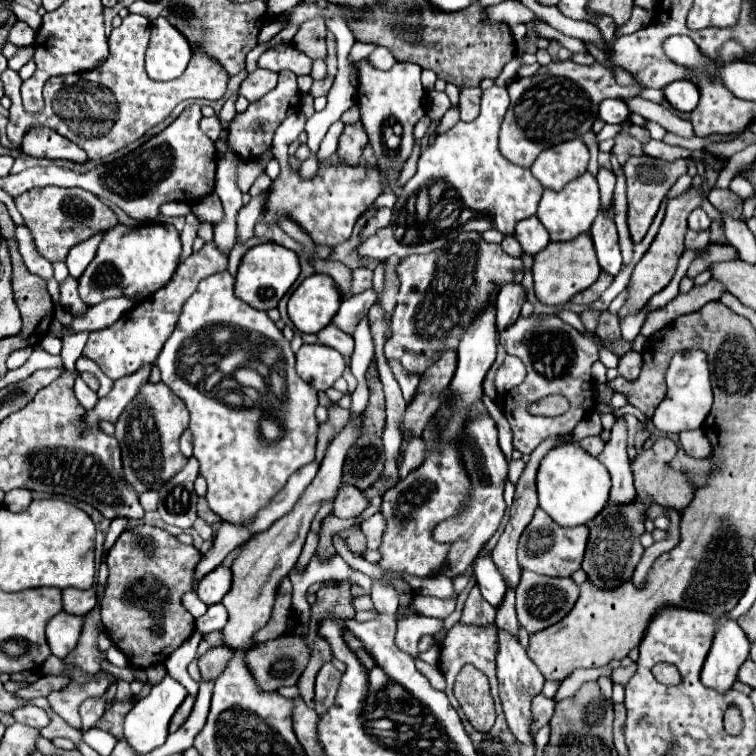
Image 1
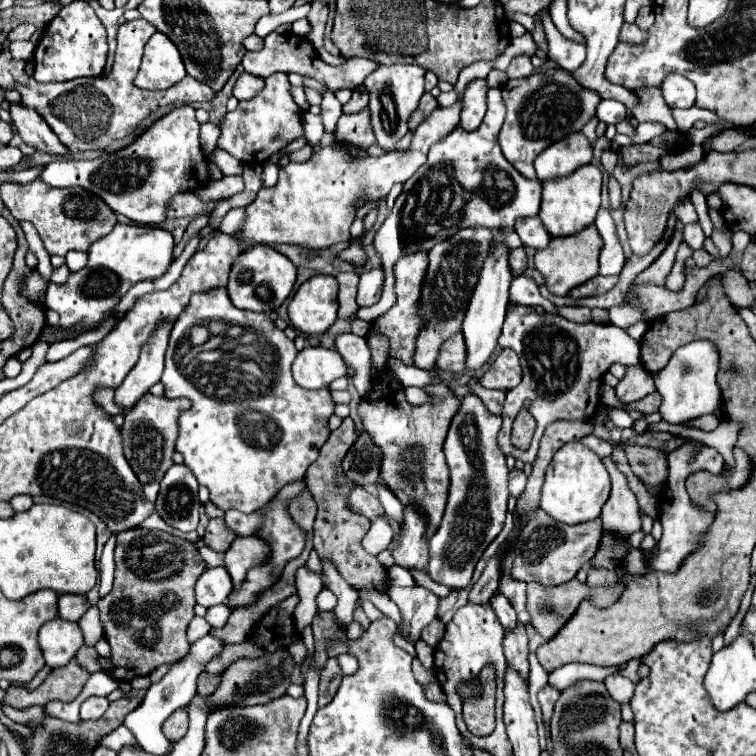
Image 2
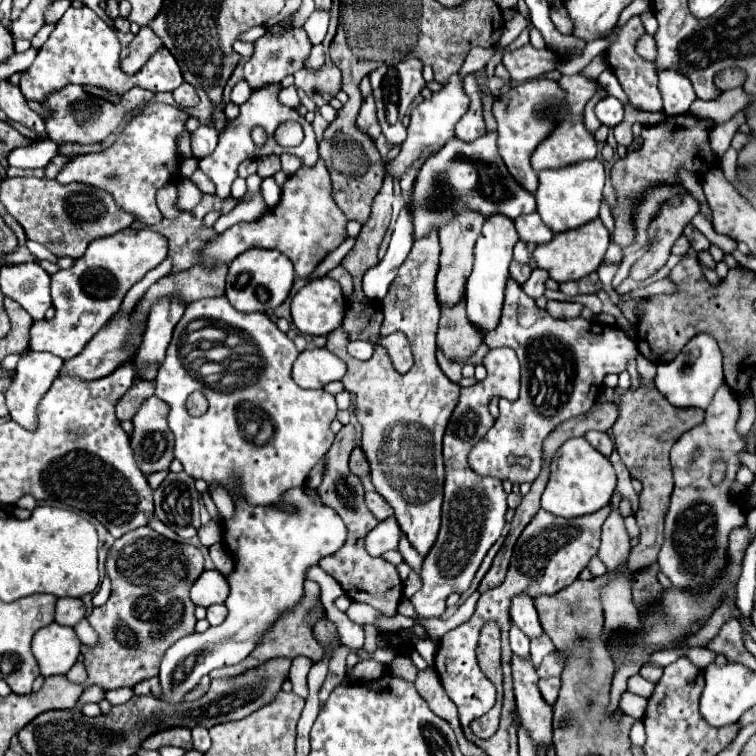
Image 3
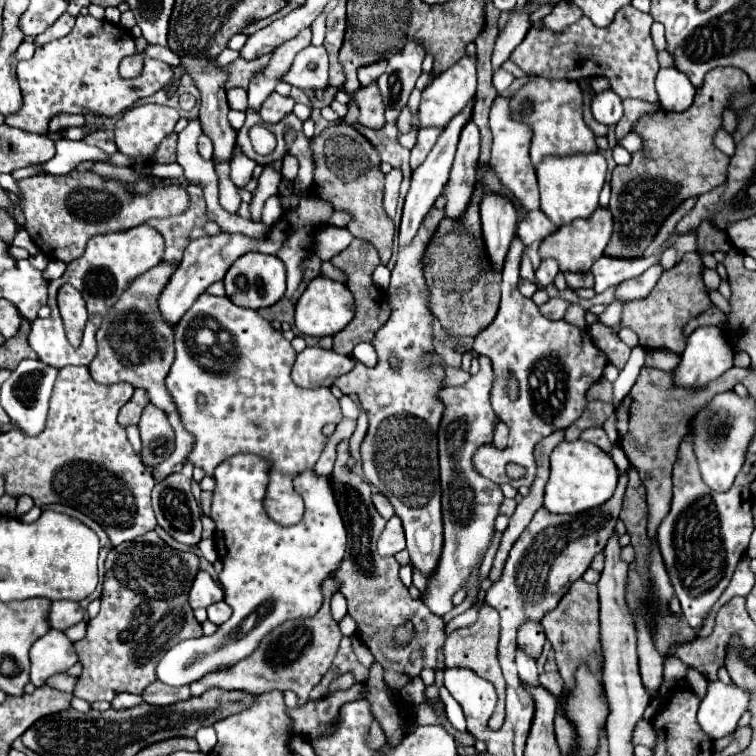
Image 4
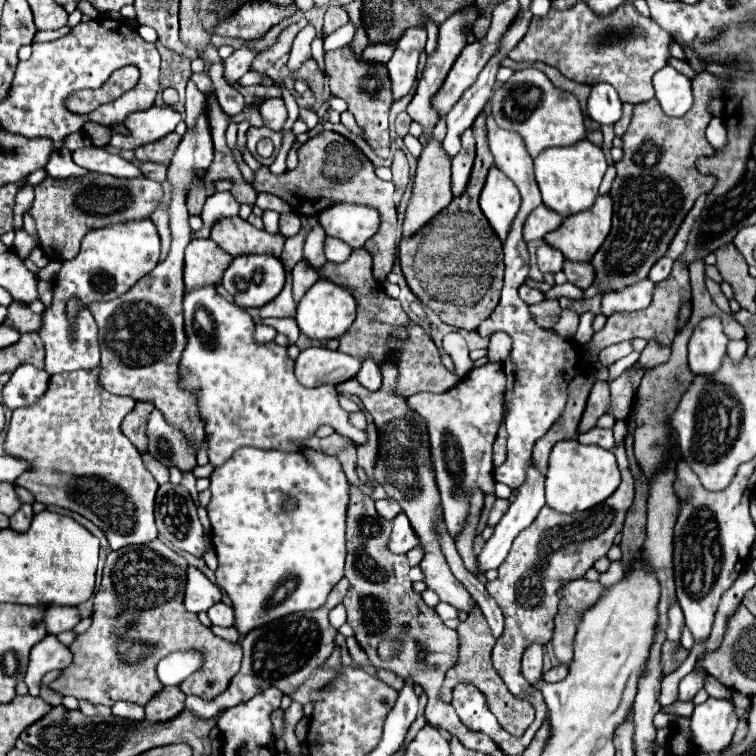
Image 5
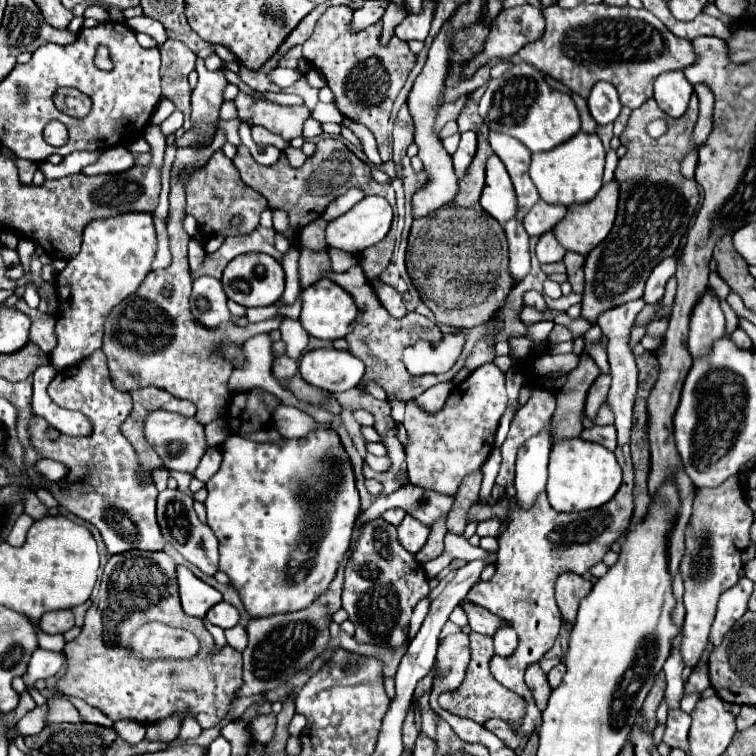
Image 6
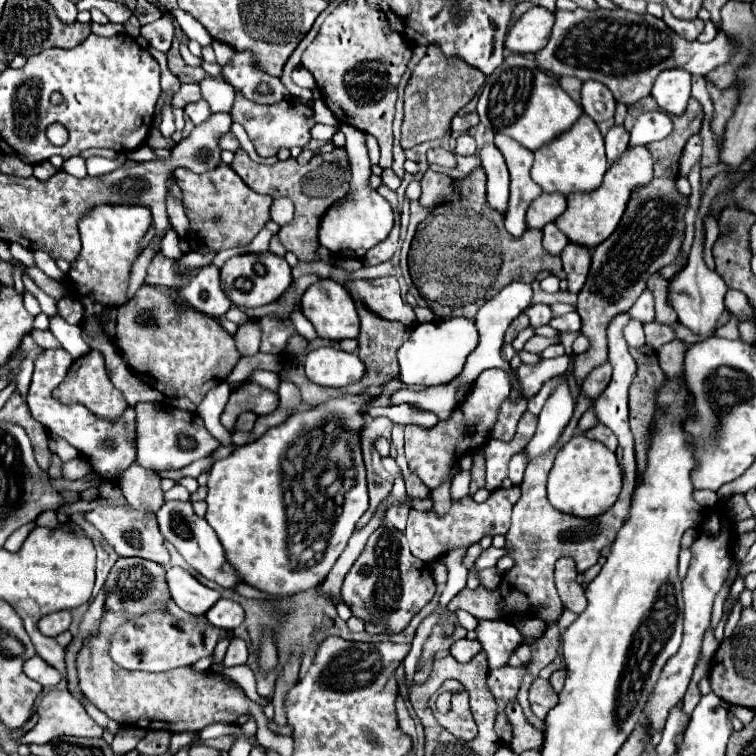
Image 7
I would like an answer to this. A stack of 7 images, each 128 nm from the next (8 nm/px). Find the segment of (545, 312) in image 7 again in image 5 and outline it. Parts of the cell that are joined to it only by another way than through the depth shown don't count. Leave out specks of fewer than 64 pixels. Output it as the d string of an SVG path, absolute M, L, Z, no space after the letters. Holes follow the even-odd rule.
M524 284L520 288L520 298L526 302L526 304L538 304L544 300L544 292L540 292L538 288L532 288L528 284Z

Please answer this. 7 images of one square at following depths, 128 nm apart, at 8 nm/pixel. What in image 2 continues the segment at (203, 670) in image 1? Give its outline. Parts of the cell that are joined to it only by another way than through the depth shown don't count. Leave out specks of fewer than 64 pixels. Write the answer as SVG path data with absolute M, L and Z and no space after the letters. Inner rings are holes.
M204 672L198 678L198 694L200 696L210 696L218 688L218 684L220 684L220 676L212 676L212 674Z

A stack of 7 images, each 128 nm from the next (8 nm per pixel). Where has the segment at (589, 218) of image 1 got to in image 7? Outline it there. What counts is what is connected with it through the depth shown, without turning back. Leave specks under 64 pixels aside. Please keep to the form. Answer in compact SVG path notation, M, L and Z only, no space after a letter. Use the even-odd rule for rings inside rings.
M582 114L576 124L564 132L564 136L556 136L552 144L544 144L540 152L534 152L532 180L544 192L560 192L564 196L572 192L590 192L596 190L608 170L608 160L604 154L604 138L598 130L598 124Z

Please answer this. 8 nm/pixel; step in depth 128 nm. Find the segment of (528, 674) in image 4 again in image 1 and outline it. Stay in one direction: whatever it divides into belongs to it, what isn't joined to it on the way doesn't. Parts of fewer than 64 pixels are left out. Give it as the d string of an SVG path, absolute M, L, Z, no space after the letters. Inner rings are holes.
M478 556L472 564L472 572L476 574L476 582L482 590L482 596L488 600L488 604L492 604L496 608L496 604L500 604L500 600L504 600L506 584L504 584L502 576L498 574L496 566L492 564L492 558Z

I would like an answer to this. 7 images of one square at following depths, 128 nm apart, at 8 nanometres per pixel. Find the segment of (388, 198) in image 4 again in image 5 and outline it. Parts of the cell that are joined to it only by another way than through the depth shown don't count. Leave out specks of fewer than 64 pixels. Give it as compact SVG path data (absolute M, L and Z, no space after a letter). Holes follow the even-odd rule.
M398 150L394 156L391 166L392 182L396 186L396 192L394 192L394 200L396 204L400 202L406 186L408 186L410 180L410 167L406 157L406 154L402 150ZM404 164L404 168L402 168Z

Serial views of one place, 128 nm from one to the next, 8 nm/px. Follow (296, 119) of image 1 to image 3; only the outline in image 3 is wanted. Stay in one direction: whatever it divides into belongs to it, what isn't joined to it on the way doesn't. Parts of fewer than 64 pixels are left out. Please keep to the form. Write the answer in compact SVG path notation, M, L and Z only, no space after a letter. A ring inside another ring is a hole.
M458 74L450 76L448 82L442 84L442 88L438 92L432 92L430 98L424 98L424 102L418 104L412 110L410 124L408 124L408 126L412 126L412 130L408 130L408 138L402 144L400 154L396 156L396 160L392 160L390 164L386 164L386 170L394 178L398 178L398 176L402 176L412 166L414 160L418 160L422 148L430 146L430 148L434 148L438 152L450 138L454 138L454 126L466 114L468 106L470 106L470 100L468 100L468 94L464 92L464 78L460 78ZM318 160L314 168L300 168L290 176L282 188L282 198L276 208L270 208L260 220L248 224L236 224L226 232L214 236L200 248L200 258L196 264L204 268L214 268L218 264L230 264L238 254L250 248L278 250L288 256L294 264L296 278L308 278L312 270L340 246L346 234L346 216L334 204L330 174L324 162Z

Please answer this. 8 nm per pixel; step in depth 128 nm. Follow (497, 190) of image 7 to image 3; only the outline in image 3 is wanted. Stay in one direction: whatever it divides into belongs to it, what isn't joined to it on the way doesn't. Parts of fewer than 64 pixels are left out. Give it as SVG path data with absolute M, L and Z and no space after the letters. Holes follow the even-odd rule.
M488 216L484 222L484 228L480 232L480 238L476 240L474 248L474 268L466 284L466 310L472 324L482 328L484 332L490 332L500 322L502 302L504 302L504 286L508 280L508 266L512 262L512 248L518 242L518 232L514 228L514 220L508 220L508 216Z

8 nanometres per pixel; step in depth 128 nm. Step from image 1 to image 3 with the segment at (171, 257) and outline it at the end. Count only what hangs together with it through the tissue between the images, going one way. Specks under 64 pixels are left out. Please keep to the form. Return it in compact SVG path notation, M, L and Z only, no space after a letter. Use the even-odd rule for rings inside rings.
M142 228L142 230L120 230L108 238L98 238L94 240L88 250L74 262L72 268L68 270L58 270L52 276L52 306L56 308L56 316L52 320L40 320L34 322L30 328L30 350L34 352L50 352L54 356L60 356L62 360L70 360L74 356L78 356L84 346L88 344L88 340L120 310L122 298L126 296L126 292L144 278L146 272L150 272L152 268L156 268L168 254L168 242L164 240L164 236L160 236L154 230Z

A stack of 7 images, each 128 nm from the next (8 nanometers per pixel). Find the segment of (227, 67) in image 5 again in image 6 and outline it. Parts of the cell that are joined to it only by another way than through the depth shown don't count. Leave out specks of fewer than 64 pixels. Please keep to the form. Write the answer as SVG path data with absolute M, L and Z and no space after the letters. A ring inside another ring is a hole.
M196 58L196 72L198 72L198 86L192 92L194 130L214 134L218 110L220 110L220 104L222 104L222 92L228 84L226 78L224 78L224 68L210 72L204 66L204 60ZM190 166L180 172L176 180L172 180L170 186L170 214L168 214L168 240L170 240L170 252L172 252L172 264L166 270L150 272L140 288L128 296L128 300L122 300L112 314L106 318L106 334L102 350L108 356L108 368L110 378L114 386L122 392L130 392L144 386L156 386L166 392L170 392L176 398L192 400L198 408L196 418L202 424L210 424L216 420L222 410L228 408L232 394L228 392L228 378L234 370L230 360L224 358L224 354L218 350L224 342L232 342L236 346L242 346L248 338L254 334L268 334L272 330L278 330L284 318L292 318L300 314L300 296L296 304L284 306L276 318L264 320L258 324L248 324L244 328L238 328L236 324L220 324L216 330L204 328L192 312L190 312L190 292L192 292L192 278L188 268L188 240L190 236L182 230L182 218L184 218L184 174L194 172L198 168Z

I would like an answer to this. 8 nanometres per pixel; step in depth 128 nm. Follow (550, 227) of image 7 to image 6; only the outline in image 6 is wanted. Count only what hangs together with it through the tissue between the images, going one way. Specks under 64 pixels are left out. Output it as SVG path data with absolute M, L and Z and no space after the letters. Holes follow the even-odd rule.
M546 232L544 236L540 236L540 242L536 246L536 256L538 256L540 264L560 262L564 258L564 254L566 254L566 250L558 244L558 240L552 232Z

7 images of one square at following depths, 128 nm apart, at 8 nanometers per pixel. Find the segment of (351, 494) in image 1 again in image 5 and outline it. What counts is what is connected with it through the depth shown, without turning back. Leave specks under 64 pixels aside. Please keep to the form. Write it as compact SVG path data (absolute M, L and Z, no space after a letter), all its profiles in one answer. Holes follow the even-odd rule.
M392 498L378 500L378 502L376 502L376 510L378 510L378 514L380 514L382 518L386 518L386 520L394 520L394 518L402 512L400 504L396 504L396 500L392 500Z

